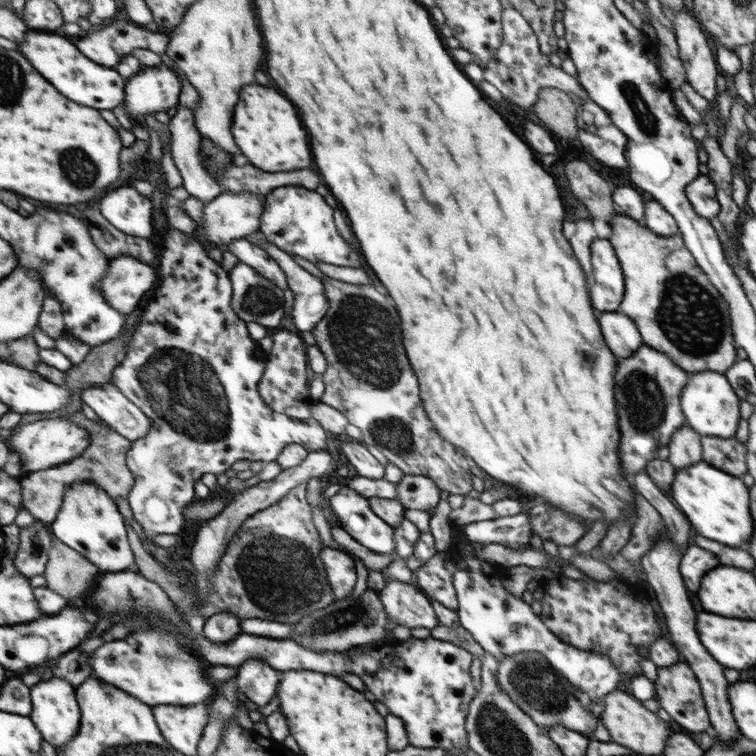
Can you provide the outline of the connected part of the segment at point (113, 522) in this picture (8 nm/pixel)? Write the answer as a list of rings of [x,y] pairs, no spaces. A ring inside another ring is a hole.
[[[94,481],[76,482],[68,486],[65,502],[57,519],[50,524],[50,529],[55,538],[78,550],[79,554],[102,572],[128,571],[136,564],[136,553],[127,538],[123,514],[105,489]]]

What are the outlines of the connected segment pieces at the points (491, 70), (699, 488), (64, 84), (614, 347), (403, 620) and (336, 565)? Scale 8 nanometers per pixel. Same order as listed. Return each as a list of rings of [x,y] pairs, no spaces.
[[[507,5],[501,16],[501,25],[504,26],[504,39],[501,40],[496,55],[484,65],[482,75],[485,82],[494,86],[507,101],[521,106],[527,113],[532,104],[535,104],[537,92],[541,88],[553,88],[563,93],[579,95],[581,86],[575,76],[553,66],[549,56],[540,52],[536,37],[519,12]]]
[[[700,460],[693,466],[676,470],[668,495],[699,536],[717,540],[727,546],[741,546],[749,542],[753,524],[749,518],[747,488],[739,478],[733,478],[729,473],[721,472],[721,469]]]
[[[29,30],[27,31],[27,42],[21,46],[21,52],[23,52],[23,56],[29,56],[29,60],[33,60],[33,66],[59,92],[63,92],[71,100],[85,104],[85,106],[91,106],[91,108],[101,108],[101,110],[113,110],[117,106],[123,106],[125,102],[125,80],[123,80],[123,76],[113,68],[105,68],[105,66],[89,60],[67,38]]]
[[[602,312],[601,332],[610,351],[617,359],[628,358],[642,346],[643,338],[636,323],[625,313]]]
[[[393,579],[385,582],[385,586],[377,593],[384,611],[389,618],[394,619],[395,624],[408,629],[428,630],[438,626],[439,620],[432,609],[431,599],[417,586]]]
[[[325,547],[320,552],[320,558],[333,594],[332,600],[343,600],[351,593],[357,578],[353,556],[346,551]]]

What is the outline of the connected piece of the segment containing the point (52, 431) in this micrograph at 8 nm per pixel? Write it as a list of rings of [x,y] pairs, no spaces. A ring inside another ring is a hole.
[[[41,419],[32,423],[18,424],[8,438],[9,450],[17,451],[22,458],[24,469],[29,472],[45,471],[73,461],[88,450],[92,434],[80,424],[69,419]]]

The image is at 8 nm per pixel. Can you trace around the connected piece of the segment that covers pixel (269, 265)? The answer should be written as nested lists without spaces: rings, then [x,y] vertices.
[[[241,238],[233,240],[225,249],[237,256],[239,262],[244,262],[247,266],[255,269],[257,274],[269,279],[281,288],[281,291],[288,288],[285,272],[283,272],[277,260],[270,257],[261,247]]]

